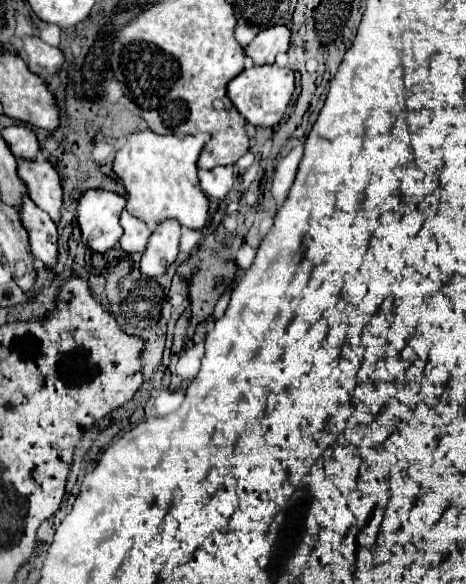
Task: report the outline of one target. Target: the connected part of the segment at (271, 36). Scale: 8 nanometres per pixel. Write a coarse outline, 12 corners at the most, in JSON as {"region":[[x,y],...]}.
{"region":[[272,26],[244,48],[256,66],[286,52],[290,30]]}

